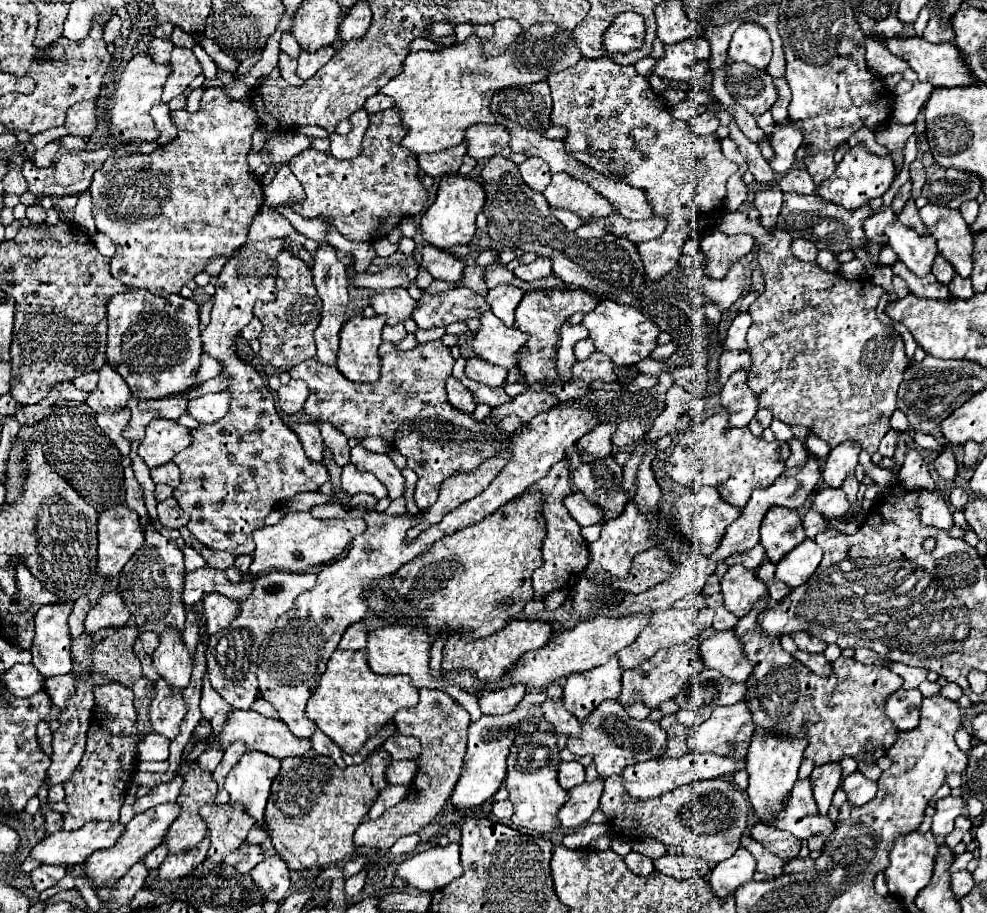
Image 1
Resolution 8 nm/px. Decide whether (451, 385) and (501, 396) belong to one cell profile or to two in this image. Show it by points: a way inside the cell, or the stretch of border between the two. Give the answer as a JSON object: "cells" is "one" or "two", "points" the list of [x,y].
{"cells":"two","points":[[460,380],[460,382],[462,382],[462,384],[466,386],[466,388],[471,389],[471,391],[474,393],[477,403]]}

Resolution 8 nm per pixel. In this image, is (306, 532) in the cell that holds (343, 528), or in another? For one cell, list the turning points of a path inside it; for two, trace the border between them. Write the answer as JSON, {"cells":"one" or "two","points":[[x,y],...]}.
{"cells":"one","points":[[324,531]]}

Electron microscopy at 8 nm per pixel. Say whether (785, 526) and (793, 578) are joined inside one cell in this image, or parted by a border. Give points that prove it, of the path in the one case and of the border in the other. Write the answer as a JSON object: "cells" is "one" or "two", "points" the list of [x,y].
{"cells":"two","points":[[776,565],[790,550],[796,548],[798,544],[801,544],[807,538]]}

